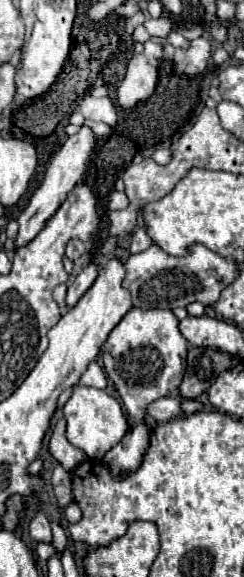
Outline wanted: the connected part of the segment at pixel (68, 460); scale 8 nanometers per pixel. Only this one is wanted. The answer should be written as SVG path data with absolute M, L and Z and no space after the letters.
M60 419L52 431L50 453L66 471L74 471L76 465L80 465L82 461L88 459L82 449L70 445L70 441L66 439L66 421L64 419Z

